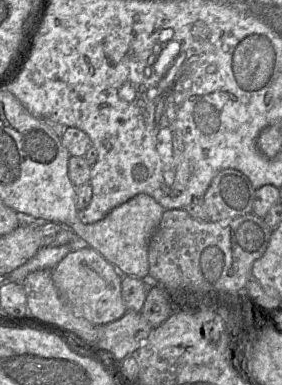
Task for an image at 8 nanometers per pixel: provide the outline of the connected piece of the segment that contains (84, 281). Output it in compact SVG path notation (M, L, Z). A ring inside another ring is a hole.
M78 245L53 269L52 280L73 309L90 323L100 326L123 317L127 308L121 294L121 273L96 250Z

